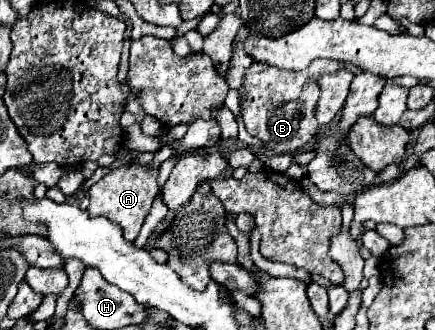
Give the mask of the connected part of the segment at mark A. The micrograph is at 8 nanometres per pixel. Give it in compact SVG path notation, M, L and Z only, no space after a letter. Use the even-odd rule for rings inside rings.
M129 162L127 166L121 166L117 170L113 170L111 174L107 174L101 182L93 184L89 188L89 198L91 198L91 206L89 206L89 214L91 216L105 216L111 222L119 224L123 228L123 234L127 240L135 240L149 210L151 204L159 192L159 184L157 184L157 176L159 176L159 168L151 166L151 164L139 164L139 162Z

